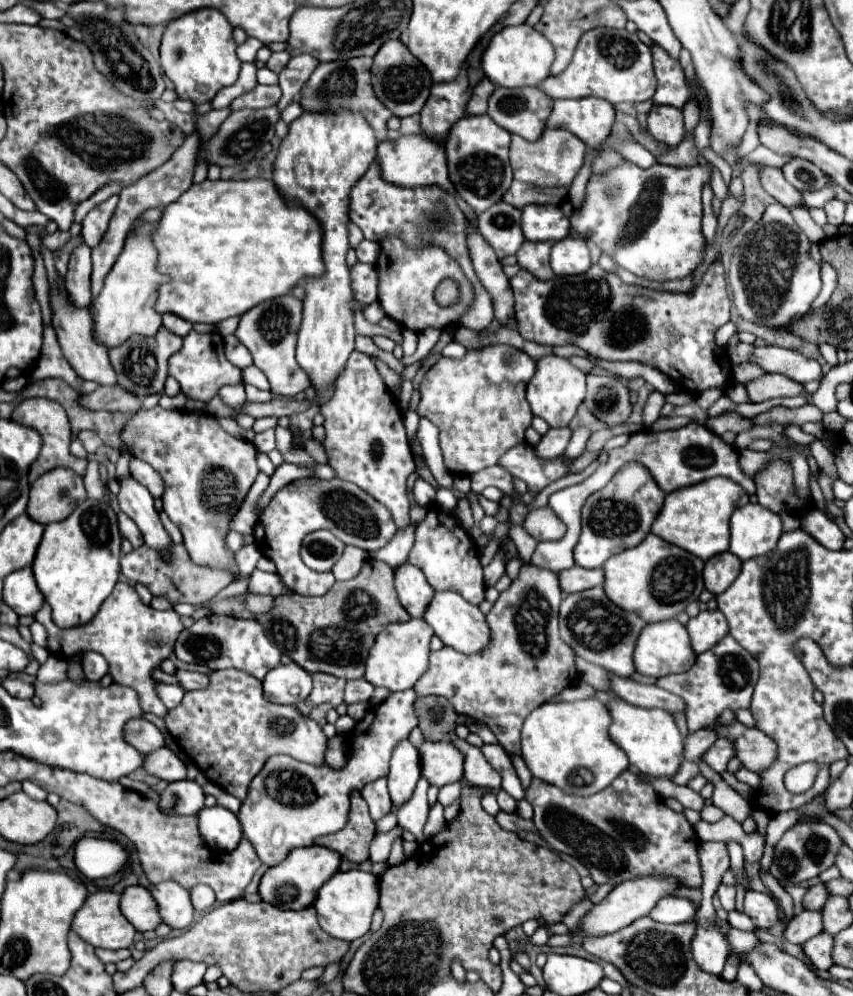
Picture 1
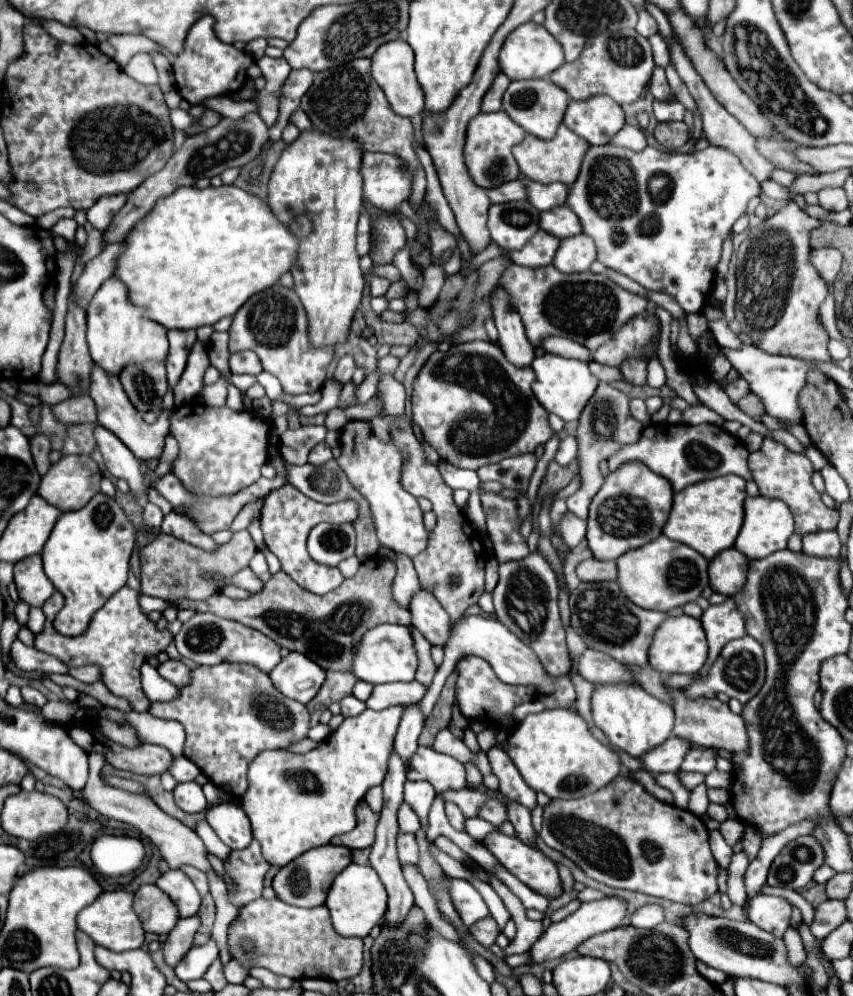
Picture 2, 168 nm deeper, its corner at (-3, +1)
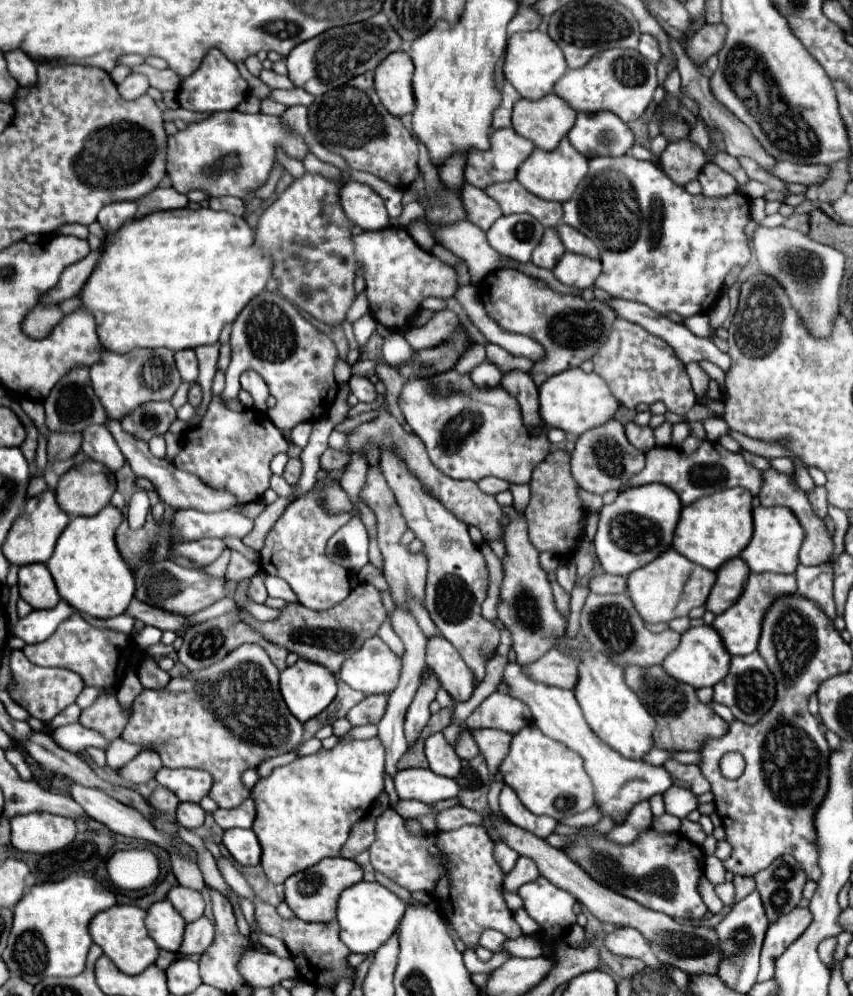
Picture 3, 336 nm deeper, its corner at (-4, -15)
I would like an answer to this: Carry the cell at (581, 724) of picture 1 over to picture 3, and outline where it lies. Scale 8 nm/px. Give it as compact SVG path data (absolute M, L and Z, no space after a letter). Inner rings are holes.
M525 726L513 736L509 754L501 762L499 772L503 774L503 782L517 792L519 800L533 814L545 814L559 820L595 804L593 782L583 768L583 758L559 740L545 736L537 726Z

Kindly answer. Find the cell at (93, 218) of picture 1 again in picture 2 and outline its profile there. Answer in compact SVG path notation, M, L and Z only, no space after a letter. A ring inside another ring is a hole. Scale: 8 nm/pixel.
M112 194L112 196L102 196L88 212L88 220L98 228L98 230L104 230L112 216L126 204L126 194Z

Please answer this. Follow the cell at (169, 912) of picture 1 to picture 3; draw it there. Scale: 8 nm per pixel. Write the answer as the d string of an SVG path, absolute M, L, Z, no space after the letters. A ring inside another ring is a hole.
M173 886L167 894L167 900L173 904L173 908L187 920L193 922L197 918L203 916L205 910L205 902L203 896L191 888L183 888L183 886Z

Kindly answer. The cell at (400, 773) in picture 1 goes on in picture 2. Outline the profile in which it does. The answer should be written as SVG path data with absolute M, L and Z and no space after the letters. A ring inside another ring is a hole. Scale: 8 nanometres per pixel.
M406 704L400 726L398 726L398 734L394 738L394 748L404 760L404 764L408 764L412 752L416 752L418 748L418 736L422 732L422 726L424 726L424 714L420 712L420 706Z

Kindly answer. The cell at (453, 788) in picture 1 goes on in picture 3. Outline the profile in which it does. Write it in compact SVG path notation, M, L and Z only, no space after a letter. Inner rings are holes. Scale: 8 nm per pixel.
M387 808L377 818L375 834L377 840L369 848L373 868L409 892L423 890L435 898L441 914L453 924L465 946L477 948L477 938L485 928L495 928L511 940L521 936L521 928L499 892L503 872L493 860L493 842L483 826L467 824L451 832L417 838L405 830L405 820Z

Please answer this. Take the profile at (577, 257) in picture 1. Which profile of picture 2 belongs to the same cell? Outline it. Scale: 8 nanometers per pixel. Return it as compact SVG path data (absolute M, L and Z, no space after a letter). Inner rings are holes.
M586 234L564 238L554 256L554 266L560 272L586 272L596 260L594 240Z

